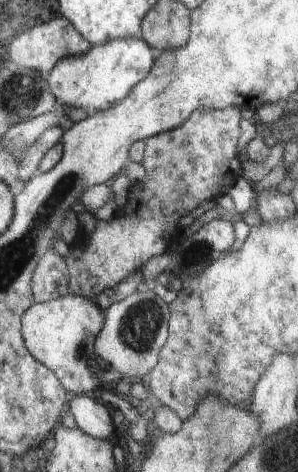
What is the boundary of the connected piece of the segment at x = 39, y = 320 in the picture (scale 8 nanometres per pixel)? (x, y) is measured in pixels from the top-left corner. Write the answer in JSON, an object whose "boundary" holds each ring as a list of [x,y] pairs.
{"boundary":[[[83,295],[58,297],[46,304],[36,304],[24,314],[24,338],[28,338],[28,350],[44,362],[50,370],[56,370],[56,378],[64,382],[70,393],[85,395],[102,386],[100,379],[88,366],[88,359],[95,357],[95,338],[105,323],[105,313],[94,300]]]}

